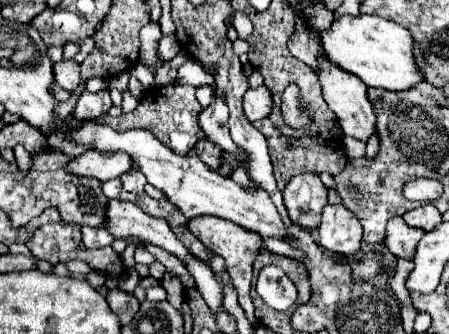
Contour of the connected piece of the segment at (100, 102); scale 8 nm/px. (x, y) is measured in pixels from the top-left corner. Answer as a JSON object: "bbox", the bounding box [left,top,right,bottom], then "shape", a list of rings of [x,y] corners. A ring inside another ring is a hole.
{"bbox":[75,91,111,119],"shape":[[[83,91],[79,101],[77,101],[77,107],[75,107],[75,119],[97,119],[101,115],[105,115],[109,109],[111,109],[111,97],[109,97],[109,91],[99,91],[99,93],[89,93],[89,91]]]}

